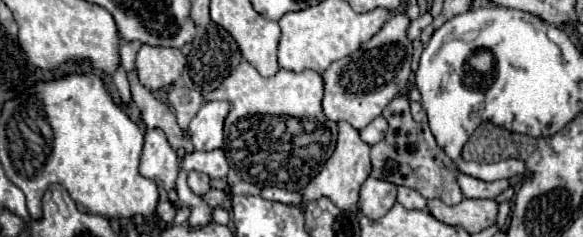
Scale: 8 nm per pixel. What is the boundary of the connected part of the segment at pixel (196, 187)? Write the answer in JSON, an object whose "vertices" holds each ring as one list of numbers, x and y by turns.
{"vertices":[[189,172,189,188,193,194,197,196,205,196,207,192,211,192,211,178,207,174,201,174,201,172]]}

